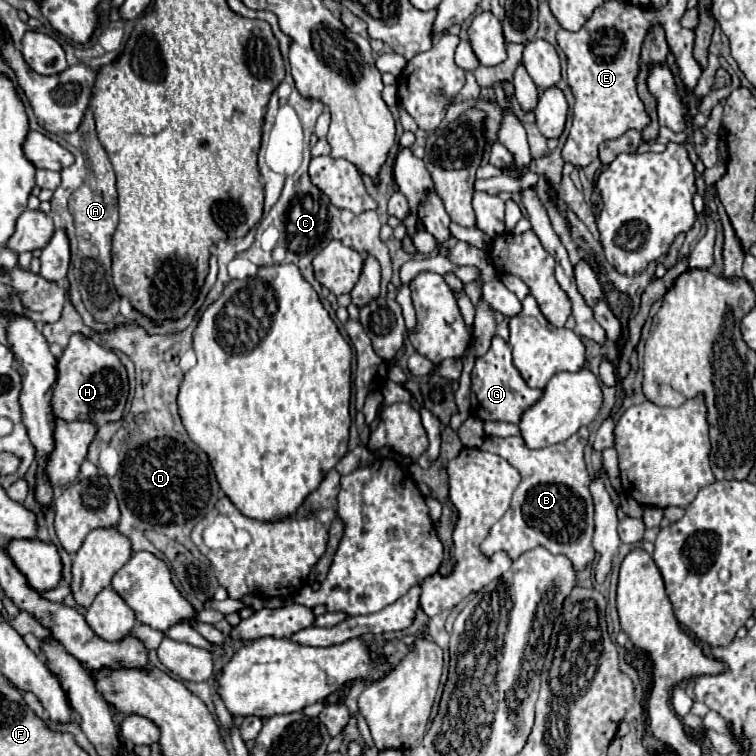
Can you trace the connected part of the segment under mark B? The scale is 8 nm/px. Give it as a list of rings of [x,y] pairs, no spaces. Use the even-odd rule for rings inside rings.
[[[582,426],[566,442],[532,450],[526,446],[524,438],[490,438],[486,436],[480,450],[494,452],[508,460],[522,476],[518,490],[512,496],[510,510],[500,522],[492,526],[492,534],[480,544],[486,558],[496,552],[506,552],[512,560],[520,554],[544,546],[552,554],[566,556],[574,570],[584,570],[594,560],[592,550],[592,496],[590,496],[590,476],[584,464],[584,446],[588,444],[588,430]]]

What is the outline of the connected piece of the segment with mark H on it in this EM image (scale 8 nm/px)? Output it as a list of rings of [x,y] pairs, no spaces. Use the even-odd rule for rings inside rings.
[[[76,332],[70,336],[68,346],[58,356],[58,376],[52,388],[52,412],[66,422],[72,420],[106,420],[116,422],[122,418],[128,398],[128,376],[120,358],[96,344],[92,338]]]

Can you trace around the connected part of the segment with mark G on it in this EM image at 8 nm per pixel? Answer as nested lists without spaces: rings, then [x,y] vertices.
[[[494,336],[490,350],[476,360],[474,370],[472,370],[472,388],[470,388],[470,404],[472,404],[470,412],[472,412],[472,416],[476,416],[484,422],[500,420],[500,422],[518,424],[520,416],[534,402],[538,402],[542,394],[544,394],[542,390],[534,390],[524,382],[518,368],[512,364],[510,346],[500,336]]]

